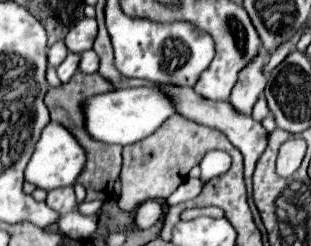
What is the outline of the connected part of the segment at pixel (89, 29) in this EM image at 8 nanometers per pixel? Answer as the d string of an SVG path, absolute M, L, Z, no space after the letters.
M83 18L77 24L73 24L71 30L67 32L65 46L71 52L81 54L93 46L95 36L97 36L97 20L95 18Z

